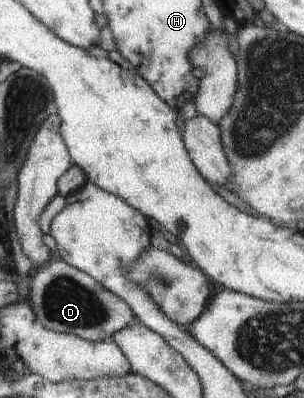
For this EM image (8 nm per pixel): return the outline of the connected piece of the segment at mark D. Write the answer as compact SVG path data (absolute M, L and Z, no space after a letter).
M57 256L40 267L33 278L29 278L28 286L27 300L33 307L35 318L46 329L55 332L74 334L91 342L101 342L136 321L135 313L125 301L87 273Z

